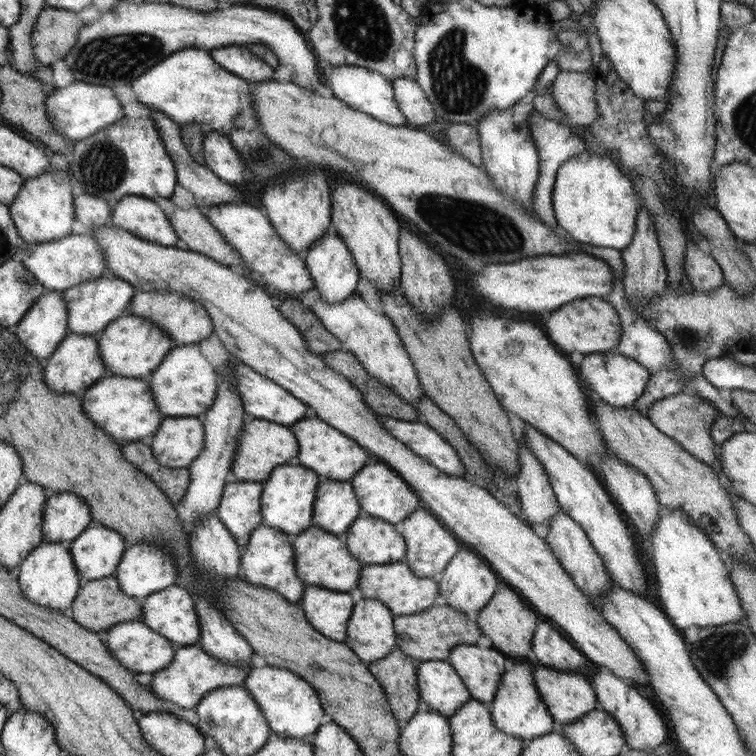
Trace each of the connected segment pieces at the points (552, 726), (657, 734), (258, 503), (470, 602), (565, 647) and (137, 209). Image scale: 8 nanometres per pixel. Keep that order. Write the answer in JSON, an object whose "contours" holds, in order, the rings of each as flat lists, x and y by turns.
{"contours":[[[516,661,512,670,502,677,498,696,493,702,487,704,491,708,496,729,508,736,521,738,526,743,534,738,550,734,557,728,551,712,548,711,548,707,544,705,544,700,540,697,540,692,536,691,536,680,533,678,534,668,536,665,532,662]],[[599,671,593,678,592,684,596,687,596,699,602,710,612,715,616,719,616,723,620,724,627,750,636,751,654,751,658,744,662,744,668,736,666,730,666,722,664,718,658,714,658,710,650,704,650,700,646,700,642,694,638,694,636,688,626,686,620,678,614,673]],[[233,479,224,486,223,498,215,513,228,526,240,546,246,545,255,528,263,524,263,490,263,483]],[[470,548,459,550,450,564,439,575,439,589,443,603,458,612,463,612,472,621,476,621,481,610,491,602,498,588,498,576,492,567]],[[548,621,538,622,532,646,538,665,542,667,576,672,586,662,583,651,554,630]],[[141,196,122,197,112,210,109,223,161,246,174,247,179,238,160,203]]]}

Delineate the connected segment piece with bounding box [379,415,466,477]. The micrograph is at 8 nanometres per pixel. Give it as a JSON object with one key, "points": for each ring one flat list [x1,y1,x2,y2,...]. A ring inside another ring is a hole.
{"points":[[384,415,379,416,379,421,388,434,403,442,404,446,438,470,456,477,462,477,466,473,462,458,433,427,418,421,408,422]]}

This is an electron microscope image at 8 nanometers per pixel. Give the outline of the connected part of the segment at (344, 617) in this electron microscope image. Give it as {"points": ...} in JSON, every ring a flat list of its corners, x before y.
{"points":[[307,585,303,596,297,604,302,606,308,622,320,634,338,642,345,642,347,622,355,606,350,593]]}

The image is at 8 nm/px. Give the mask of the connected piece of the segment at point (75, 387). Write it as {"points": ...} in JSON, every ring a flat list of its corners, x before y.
{"points":[[69,333,67,338,64,338,53,356,44,361,44,380,51,390,58,394,78,394,109,376,107,368,103,365,99,353,100,346,96,339,97,335,74,333]]}

